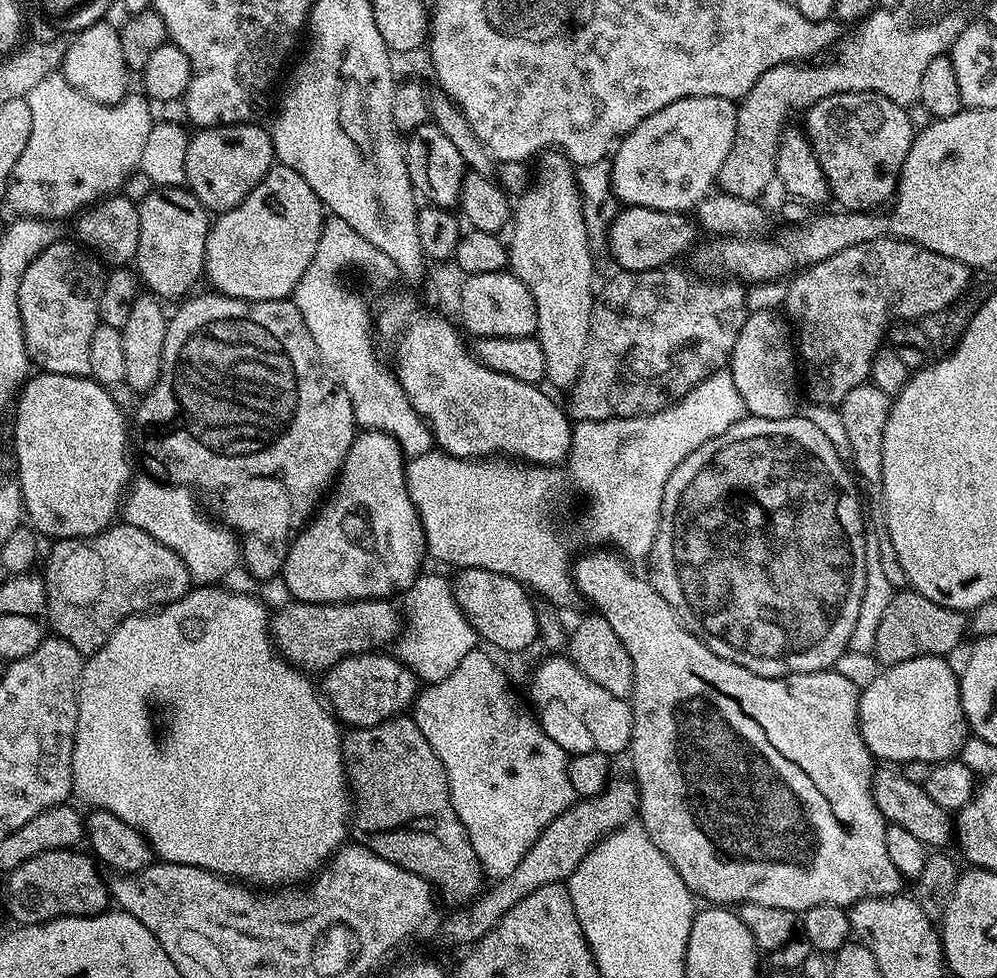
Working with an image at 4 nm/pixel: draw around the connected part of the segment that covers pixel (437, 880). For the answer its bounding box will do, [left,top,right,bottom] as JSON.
[342,714,482,906]

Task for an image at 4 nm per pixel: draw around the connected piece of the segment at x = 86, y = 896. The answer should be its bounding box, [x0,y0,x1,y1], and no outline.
[4,848,110,926]

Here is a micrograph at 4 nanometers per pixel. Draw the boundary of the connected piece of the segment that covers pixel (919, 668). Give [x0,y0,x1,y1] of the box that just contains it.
[858,656,970,766]

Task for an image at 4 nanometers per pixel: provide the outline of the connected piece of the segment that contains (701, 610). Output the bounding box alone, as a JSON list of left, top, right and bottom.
[650,414,866,676]

